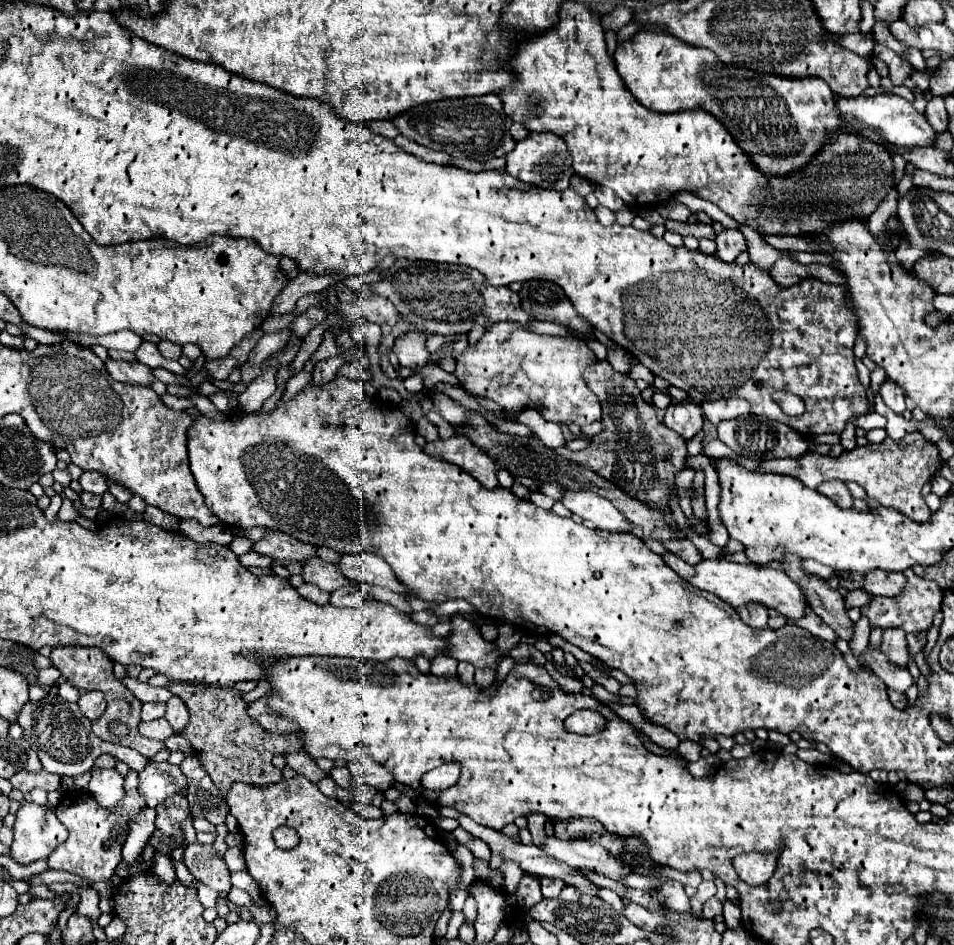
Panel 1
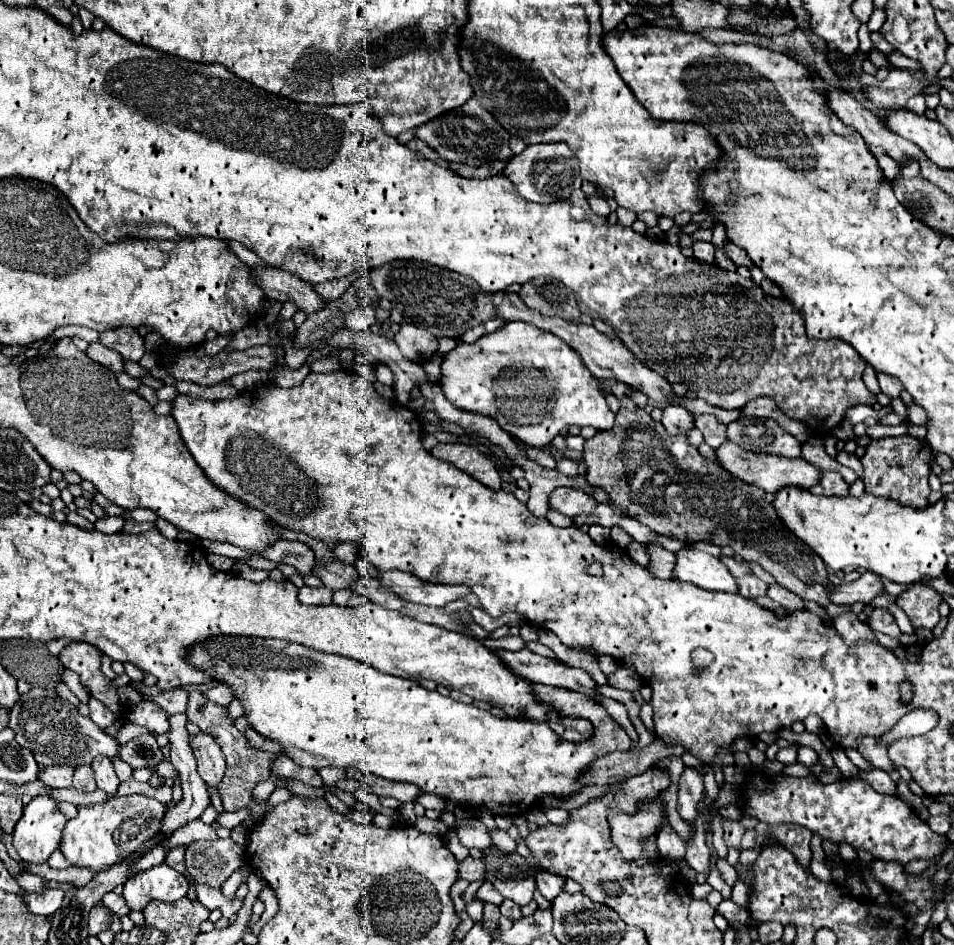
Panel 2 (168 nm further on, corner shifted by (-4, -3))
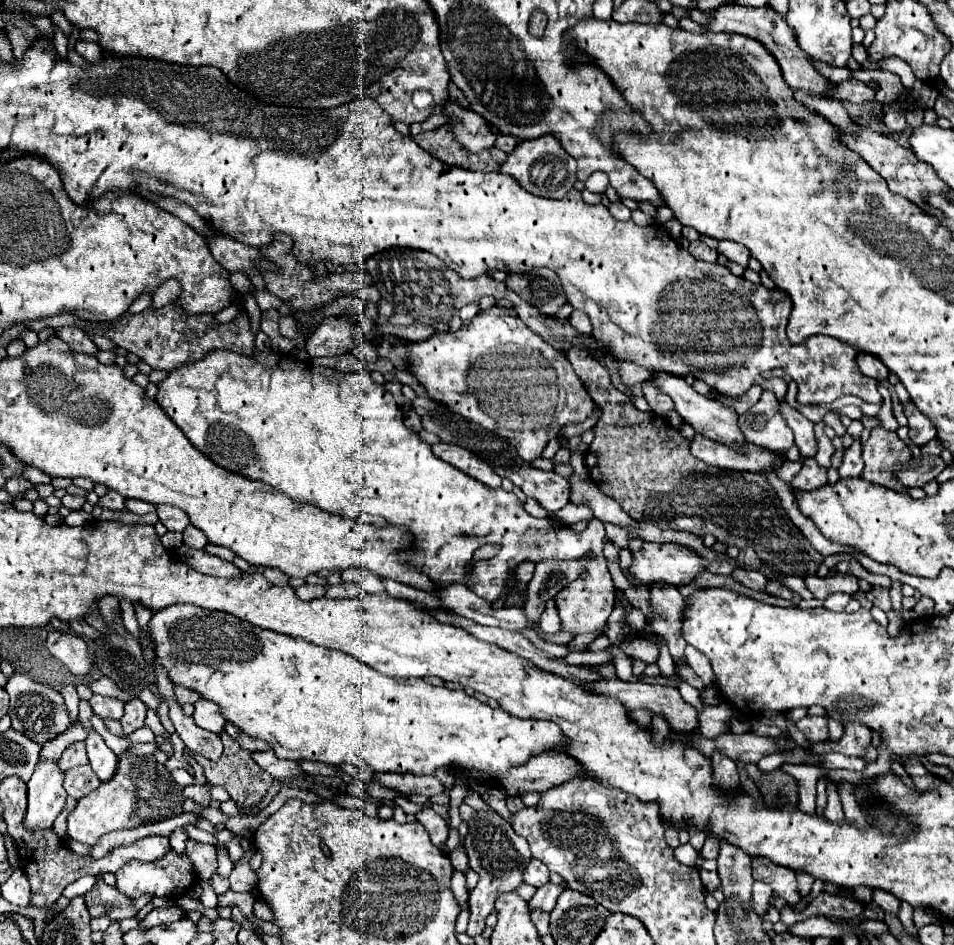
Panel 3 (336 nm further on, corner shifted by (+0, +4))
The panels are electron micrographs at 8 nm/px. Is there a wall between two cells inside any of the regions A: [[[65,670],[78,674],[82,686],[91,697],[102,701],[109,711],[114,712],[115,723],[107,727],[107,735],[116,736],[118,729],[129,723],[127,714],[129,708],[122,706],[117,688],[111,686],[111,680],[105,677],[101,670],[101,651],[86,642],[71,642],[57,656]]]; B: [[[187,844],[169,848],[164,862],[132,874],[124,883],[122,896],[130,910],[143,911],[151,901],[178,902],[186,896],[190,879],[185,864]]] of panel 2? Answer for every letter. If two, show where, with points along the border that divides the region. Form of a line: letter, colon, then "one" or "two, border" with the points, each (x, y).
A: one
B: two, border (164, 862), (176, 870), (187, 877)

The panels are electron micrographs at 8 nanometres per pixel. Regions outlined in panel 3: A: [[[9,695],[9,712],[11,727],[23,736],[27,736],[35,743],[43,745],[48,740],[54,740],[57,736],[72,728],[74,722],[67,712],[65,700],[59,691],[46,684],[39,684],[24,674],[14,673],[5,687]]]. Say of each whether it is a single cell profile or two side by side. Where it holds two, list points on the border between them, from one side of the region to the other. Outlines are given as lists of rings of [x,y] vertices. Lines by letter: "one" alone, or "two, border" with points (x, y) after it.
A: one

